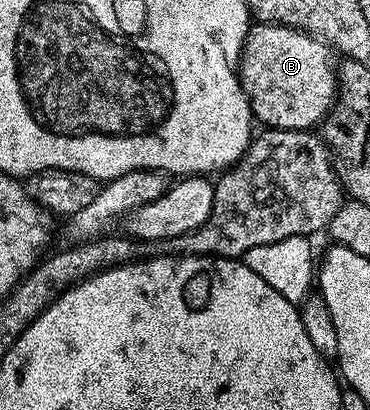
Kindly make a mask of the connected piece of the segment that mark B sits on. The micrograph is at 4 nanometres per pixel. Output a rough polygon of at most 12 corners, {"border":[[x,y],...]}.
{"border":[[256,24],[238,73],[257,123],[311,131],[338,93],[333,51]]}

